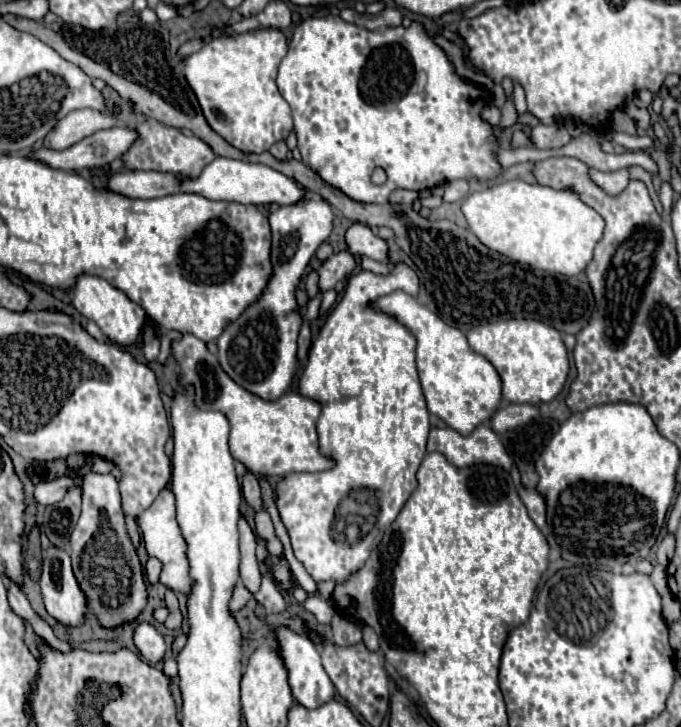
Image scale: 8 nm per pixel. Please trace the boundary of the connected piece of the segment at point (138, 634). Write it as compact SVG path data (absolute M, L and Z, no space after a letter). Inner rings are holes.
M140 621L134 629L134 645L138 647L140 655L150 663L160 663L166 651L162 635L146 621Z

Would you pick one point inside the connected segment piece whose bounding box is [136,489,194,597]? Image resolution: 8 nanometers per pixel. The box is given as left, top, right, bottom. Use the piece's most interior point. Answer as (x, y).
(162, 535)

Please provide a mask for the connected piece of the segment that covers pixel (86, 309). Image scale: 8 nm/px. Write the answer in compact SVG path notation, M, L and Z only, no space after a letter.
M78 275L76 283L72 285L72 305L86 317L92 319L100 325L100 329L118 345L126 347L130 343L138 341L140 329L144 327L146 321L146 311L130 301L122 291L118 291L116 287L112 287L110 283L106 283L102 277L90 277L90 275Z

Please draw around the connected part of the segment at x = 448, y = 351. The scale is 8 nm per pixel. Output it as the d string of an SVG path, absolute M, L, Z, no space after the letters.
M394 291L378 299L376 307L388 315L394 315L402 325L406 325L416 341L416 365L428 411L440 417L450 429L470 435L474 427L490 421L502 403L502 381L494 365L480 353L474 353L460 329L446 325L430 309L426 309L418 299L404 291Z

